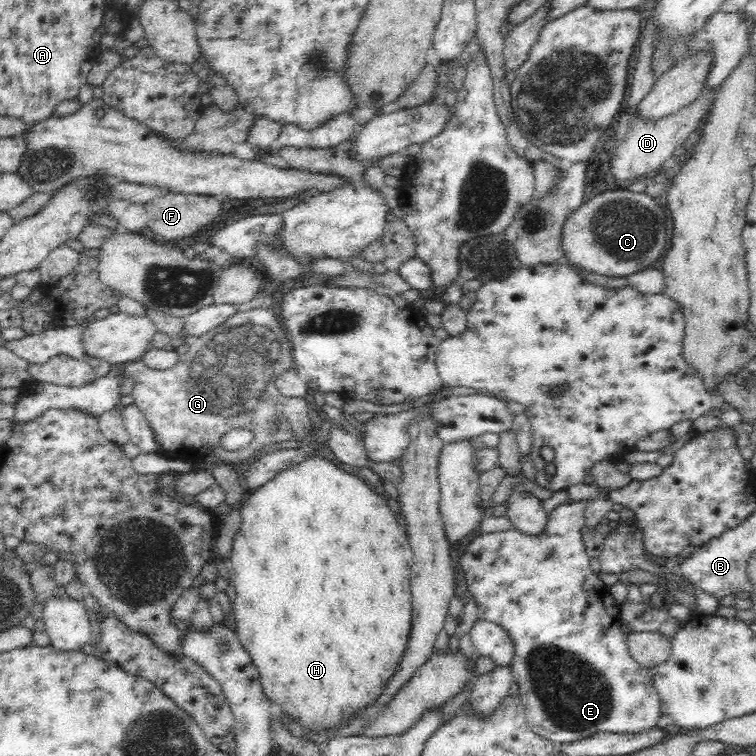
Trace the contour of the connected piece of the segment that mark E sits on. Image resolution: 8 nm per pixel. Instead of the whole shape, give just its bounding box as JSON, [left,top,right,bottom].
[460,500,661,744]

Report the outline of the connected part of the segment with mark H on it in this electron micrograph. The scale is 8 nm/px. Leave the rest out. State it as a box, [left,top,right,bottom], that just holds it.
[228,453,413,733]

